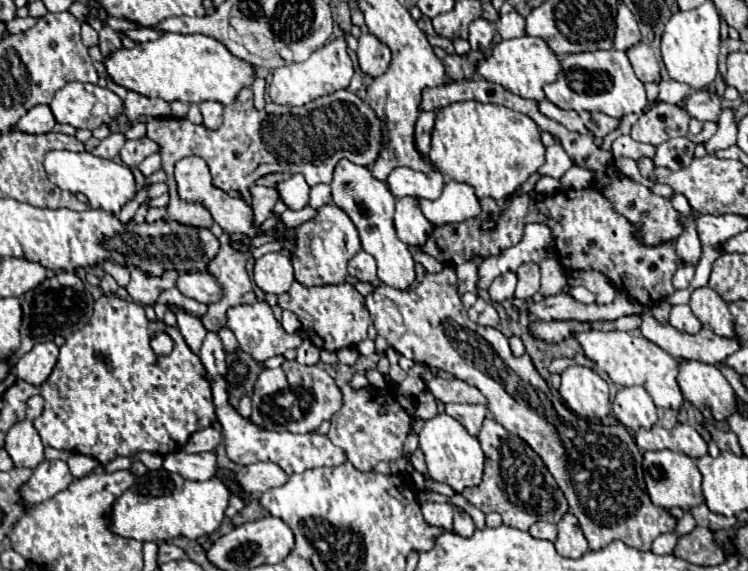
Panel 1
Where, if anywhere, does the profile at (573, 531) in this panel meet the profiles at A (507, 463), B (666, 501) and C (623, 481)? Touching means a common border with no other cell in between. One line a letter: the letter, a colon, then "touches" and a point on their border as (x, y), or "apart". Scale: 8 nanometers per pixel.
A: touches (561, 517)
B: apart
C: touches (580, 528)

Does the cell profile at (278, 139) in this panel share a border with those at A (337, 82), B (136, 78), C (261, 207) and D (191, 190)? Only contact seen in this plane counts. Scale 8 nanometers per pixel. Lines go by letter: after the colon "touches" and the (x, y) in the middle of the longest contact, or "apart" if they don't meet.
A: touches (310, 101)
B: touches (237, 96)
C: touches (250, 193)
D: touches (211, 181)

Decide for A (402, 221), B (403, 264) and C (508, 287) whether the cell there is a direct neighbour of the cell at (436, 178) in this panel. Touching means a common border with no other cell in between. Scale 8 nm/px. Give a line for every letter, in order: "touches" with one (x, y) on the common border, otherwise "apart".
A: touches (407, 195)
B: touches (390, 191)
C: apart

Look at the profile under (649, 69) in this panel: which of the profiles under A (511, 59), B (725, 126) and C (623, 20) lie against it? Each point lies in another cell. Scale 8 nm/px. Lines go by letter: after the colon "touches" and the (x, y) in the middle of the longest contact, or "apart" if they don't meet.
A: apart
B: apart
C: touches (632, 45)

